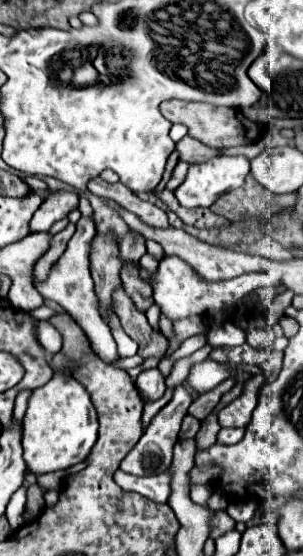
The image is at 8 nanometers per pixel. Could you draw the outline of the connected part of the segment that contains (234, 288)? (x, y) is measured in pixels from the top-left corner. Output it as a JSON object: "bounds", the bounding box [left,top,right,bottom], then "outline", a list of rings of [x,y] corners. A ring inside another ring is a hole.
{"bounds":[141,256,255,320],"outline":[[[165,256],[159,262],[159,268],[157,268],[153,280],[149,278],[149,274],[143,268],[141,268],[141,276],[151,282],[155,302],[161,306],[161,312],[167,314],[171,320],[179,320],[179,318],[185,318],[185,316],[195,316],[195,314],[209,316],[209,314],[219,312],[223,308],[235,308],[235,306],[237,306],[237,310],[241,310],[239,300],[243,296],[247,296],[251,290],[255,290],[251,274],[243,274],[239,278],[225,280],[225,282],[209,282],[203,276],[199,276],[187,262],[183,262],[177,256]]]}

